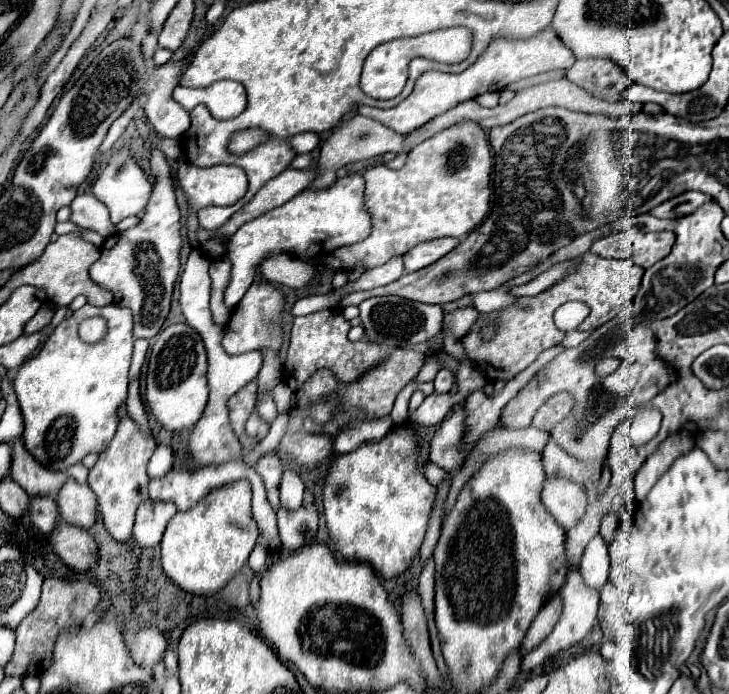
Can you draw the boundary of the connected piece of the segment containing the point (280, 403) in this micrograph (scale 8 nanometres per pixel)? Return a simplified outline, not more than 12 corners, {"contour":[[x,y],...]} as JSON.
{"contour":[[281,381],[273,389],[277,413],[295,407],[295,393]]}

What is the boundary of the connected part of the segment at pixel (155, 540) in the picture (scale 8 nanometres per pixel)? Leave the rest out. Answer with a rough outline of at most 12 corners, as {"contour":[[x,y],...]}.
{"contour":[[145,501],[137,509],[133,537],[141,547],[159,545],[172,502]]}

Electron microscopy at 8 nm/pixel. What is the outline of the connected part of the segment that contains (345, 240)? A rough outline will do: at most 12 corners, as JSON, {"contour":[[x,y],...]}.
{"contour":[[365,179],[307,189],[229,239],[233,309],[275,253],[326,262],[369,237]]}

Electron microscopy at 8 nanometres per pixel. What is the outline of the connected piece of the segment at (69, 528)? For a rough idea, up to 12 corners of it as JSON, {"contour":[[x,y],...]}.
{"contour":[[61,523],[51,545],[63,563],[85,573],[99,561],[87,529]]}

